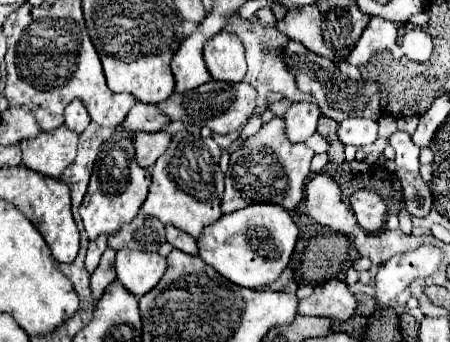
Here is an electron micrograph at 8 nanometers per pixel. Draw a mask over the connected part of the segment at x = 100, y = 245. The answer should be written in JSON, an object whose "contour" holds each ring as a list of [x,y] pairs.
{"contour":[[[102,234],[100,238],[96,238],[96,240],[90,240],[90,244],[88,244],[88,254],[86,254],[86,268],[90,270],[90,272],[94,272],[96,270],[96,266],[98,266],[98,260],[100,260],[100,256],[102,256],[102,252],[106,250],[106,240],[108,240],[108,236],[106,234]]]}

